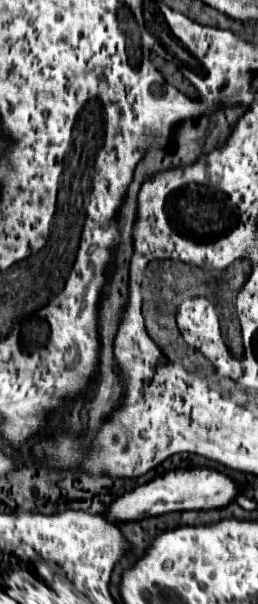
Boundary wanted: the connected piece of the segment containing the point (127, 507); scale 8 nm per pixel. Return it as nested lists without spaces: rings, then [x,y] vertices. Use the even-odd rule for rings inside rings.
[[[189,469],[189,471],[171,471],[167,475],[155,477],[151,483],[141,485],[111,503],[107,519],[111,521],[137,521],[149,515],[163,515],[169,511],[187,511],[187,509],[215,509],[225,507],[233,501],[237,485],[219,471],[213,469]]]

